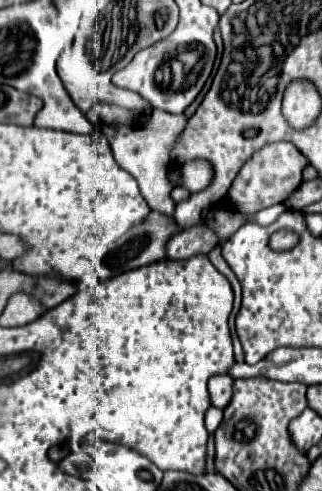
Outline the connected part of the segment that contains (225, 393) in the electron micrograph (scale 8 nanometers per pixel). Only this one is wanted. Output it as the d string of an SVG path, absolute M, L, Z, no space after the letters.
M216 376L208 382L208 390L210 390L210 398L212 398L212 406L224 410L234 394L234 378L232 376Z

